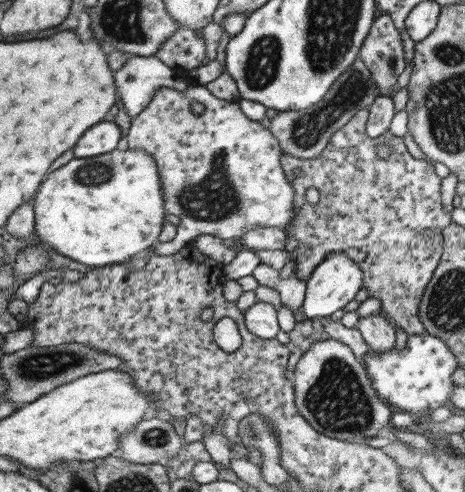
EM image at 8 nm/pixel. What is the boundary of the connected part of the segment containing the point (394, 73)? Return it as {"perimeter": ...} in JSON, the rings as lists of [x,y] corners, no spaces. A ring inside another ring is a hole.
{"perimeter":[[[390,15],[376,18],[358,55],[378,86],[378,96],[393,99],[398,90],[398,76],[407,64],[403,50],[400,31],[394,26]]]}

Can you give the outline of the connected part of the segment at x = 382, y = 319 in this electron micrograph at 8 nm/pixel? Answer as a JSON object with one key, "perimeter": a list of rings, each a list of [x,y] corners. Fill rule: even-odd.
{"perimeter":[[[382,312],[358,320],[354,326],[374,352],[387,352],[396,343],[395,328]]]}

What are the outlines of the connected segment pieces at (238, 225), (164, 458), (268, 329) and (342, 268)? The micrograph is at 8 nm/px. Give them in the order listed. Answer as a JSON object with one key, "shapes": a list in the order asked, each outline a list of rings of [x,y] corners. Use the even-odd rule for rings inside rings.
{"shapes":[[[[190,86],[185,91],[178,91],[172,88],[158,88],[152,102],[141,110],[139,114],[132,119],[130,130],[126,134],[128,140],[128,148],[142,149],[154,157],[156,165],[158,165],[158,173],[162,179],[162,195],[164,195],[164,209],[169,214],[175,214],[180,217],[180,224],[177,227],[177,234],[171,241],[165,243],[158,242],[154,246],[154,254],[158,256],[170,256],[174,252],[178,252],[187,243],[194,241],[196,237],[202,234],[211,234],[221,238],[224,242],[231,243],[237,239],[239,242],[240,236],[244,236],[250,230],[256,228],[278,228],[284,231],[286,224],[290,224],[294,220],[294,186],[290,183],[290,179],[284,175],[284,169],[280,165],[280,156],[283,150],[280,148],[278,139],[270,132],[270,129],[265,128],[260,121],[251,120],[246,117],[240,109],[239,100],[226,101],[216,96],[213,96],[206,86]],[[197,101],[204,106],[204,111],[201,114],[194,115],[192,111],[192,103]]],[[[152,416],[142,420],[135,432],[121,437],[117,455],[138,464],[166,463],[176,457],[182,444],[171,421]]],[[[258,301],[243,314],[247,330],[258,338],[275,339],[281,332],[277,311],[270,303]]],[[[334,253],[326,257],[306,280],[301,317],[330,317],[337,310],[344,309],[349,302],[355,300],[358,290],[363,288],[363,277],[362,269],[344,253]]]]}

